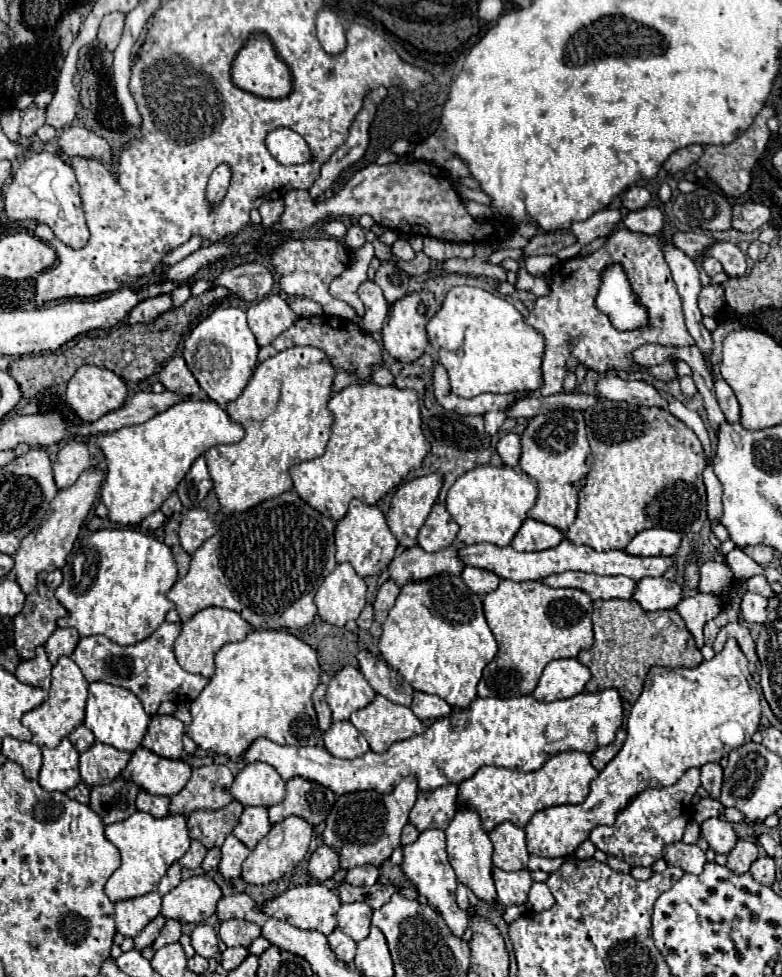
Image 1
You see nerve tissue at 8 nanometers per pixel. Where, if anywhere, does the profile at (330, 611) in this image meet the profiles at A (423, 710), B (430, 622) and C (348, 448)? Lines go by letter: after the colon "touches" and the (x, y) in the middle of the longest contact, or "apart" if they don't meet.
A: apart
B: apart
C: apart

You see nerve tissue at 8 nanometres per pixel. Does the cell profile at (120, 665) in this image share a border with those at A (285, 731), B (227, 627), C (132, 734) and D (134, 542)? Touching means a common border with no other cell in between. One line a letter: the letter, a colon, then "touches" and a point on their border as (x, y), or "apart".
A: touches (201, 692)
B: touches (179, 663)
C: touches (128, 690)
D: touches (119, 643)

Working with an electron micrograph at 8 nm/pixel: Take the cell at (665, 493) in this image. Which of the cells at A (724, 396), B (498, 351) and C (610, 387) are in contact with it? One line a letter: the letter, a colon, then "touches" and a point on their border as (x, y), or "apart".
A: apart
B: apart
C: touches (633, 404)

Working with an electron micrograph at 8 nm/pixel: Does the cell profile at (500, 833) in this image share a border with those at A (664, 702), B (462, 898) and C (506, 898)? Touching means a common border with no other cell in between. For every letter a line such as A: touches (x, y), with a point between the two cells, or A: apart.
A: touches (526, 842)
B: apart
C: touches (509, 871)

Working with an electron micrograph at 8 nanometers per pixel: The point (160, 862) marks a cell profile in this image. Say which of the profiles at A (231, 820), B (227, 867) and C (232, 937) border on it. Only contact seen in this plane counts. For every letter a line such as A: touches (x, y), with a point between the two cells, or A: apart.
A: touches (187, 827)
B: apart
C: apart

